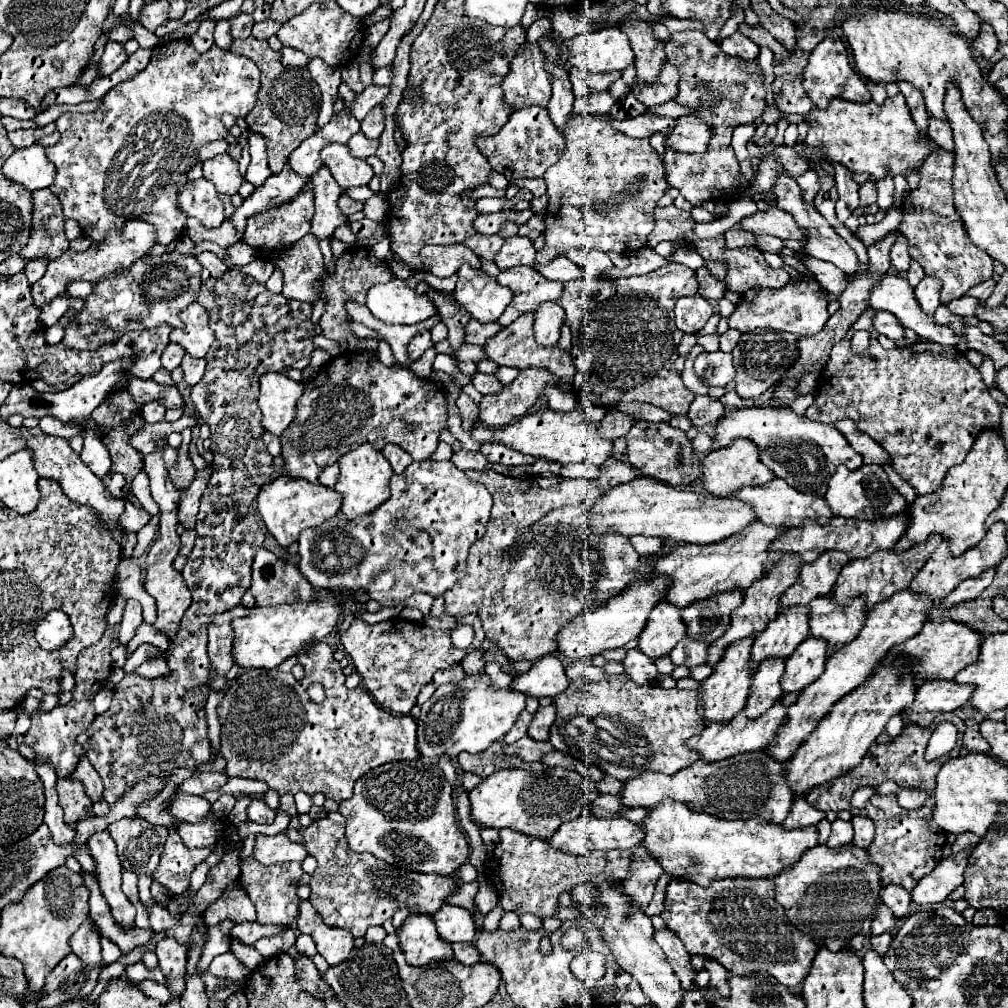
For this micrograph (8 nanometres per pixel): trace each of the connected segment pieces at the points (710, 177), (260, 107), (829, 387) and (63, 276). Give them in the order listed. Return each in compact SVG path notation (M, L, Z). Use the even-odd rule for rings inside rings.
M699 30L673 32L670 40L665 42L664 51L667 62L675 66L681 75L675 102L689 106L695 116L711 126L711 142L703 154L679 154L667 147L663 158L667 184L677 188L693 206L703 206L707 200L717 200L723 196L729 198L743 194L749 186L749 180L739 170L739 162L731 148L731 134L739 124L749 124L761 118L765 110L765 76L757 72L751 74L741 68L743 62L751 64L757 60L727 56Z
M255 36L233 40L231 52L237 56L245 56L253 60L261 70L261 88L257 94L255 108L247 114L249 130L263 134L267 144L267 158L269 170L273 174L281 172L283 164L287 162L289 154L315 132L315 120L321 104L321 92L307 70L293 70L285 68L279 60L279 54L269 48L267 40L257 40Z
M867 308L867 312L863 310L859 320L851 328L851 334L847 334L841 342L833 346L829 364L819 378L819 396L815 398L813 406L805 410L805 416L831 426L839 418L853 418L861 432L869 434L883 450L887 450L897 474L907 484L911 484L917 494L929 494L939 488L939 480L943 480L947 468L965 460L979 428L999 426L1001 406L989 396L989 390L981 380L979 370L971 366L965 354L953 346L917 342L907 348L881 348L881 344L877 342L879 332L873 330L873 320L869 320L869 316L873 314L873 308ZM855 330L871 332L871 346L865 350L863 356L857 356L849 350L849 340Z
M129 220L129 224L123 226L123 232L111 232L111 236L107 236L107 240L103 244L99 244L97 250L85 250L85 252L73 252L67 250L63 256L59 256L59 260L51 260L47 264L47 272L45 276L35 282L31 286L31 296L33 296L33 304L37 308L41 308L43 304L51 302L53 298L61 296L61 298L71 298L67 294L67 286L71 282L77 280L89 280L89 282L97 282L101 278L107 278L109 274L117 272L117 270L127 270L133 266L135 260L139 260L151 246L155 244L155 232L151 228L151 224L143 222L143 220Z

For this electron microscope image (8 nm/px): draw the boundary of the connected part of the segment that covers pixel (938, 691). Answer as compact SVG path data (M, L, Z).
M925 680L917 688L915 702L909 708L905 708L905 720L925 728L933 722L933 716L941 712L953 712L965 706L973 692L975 688L971 688L969 684L957 684L955 680Z

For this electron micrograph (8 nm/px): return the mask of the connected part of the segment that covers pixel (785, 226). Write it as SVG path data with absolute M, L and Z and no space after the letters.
M771 206L765 212L757 212L753 216L747 216L739 222L739 228L751 234L771 234L781 240L801 240L803 242L803 232L799 232L799 226L787 212L779 212L779 208Z

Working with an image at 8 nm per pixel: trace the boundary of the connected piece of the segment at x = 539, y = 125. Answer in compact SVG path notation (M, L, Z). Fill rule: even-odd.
M523 108L509 116L509 122L491 138L479 138L479 148L487 154L493 170L503 174L507 180L512 181L525 178L541 178L545 170L559 160L563 152L563 136L551 118L547 116L545 108Z

